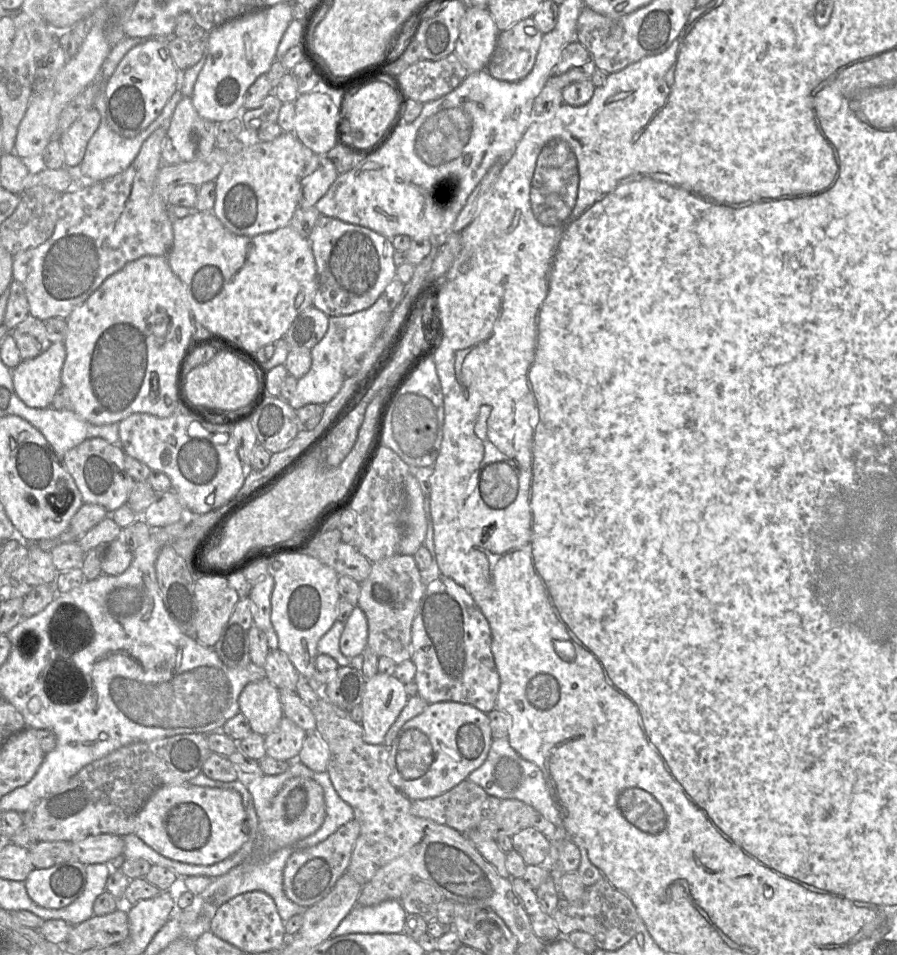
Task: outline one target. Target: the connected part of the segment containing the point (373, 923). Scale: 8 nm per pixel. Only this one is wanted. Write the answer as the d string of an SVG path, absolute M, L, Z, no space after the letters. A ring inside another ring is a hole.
M397 899L386 900L374 906L356 905L329 939L352 933L402 933L407 914Z

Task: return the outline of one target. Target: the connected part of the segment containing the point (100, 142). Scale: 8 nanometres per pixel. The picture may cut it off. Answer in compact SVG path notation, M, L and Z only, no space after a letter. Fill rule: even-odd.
M102 89L101 92L97 95L94 106L94 108L96 108L100 113L100 125L88 142L84 158L79 165L80 172L95 182L102 182L121 174L132 164L132 162L137 157L144 141L155 130L158 128L166 128L168 130L170 119L182 97L183 95L181 91L176 90L164 106L160 115L143 132L133 138L124 138L114 132L108 123L106 113L106 95Z

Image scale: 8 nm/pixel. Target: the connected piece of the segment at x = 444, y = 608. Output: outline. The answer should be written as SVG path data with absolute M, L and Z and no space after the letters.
M445 575L426 585L412 622L410 660L416 667L414 681L418 686L418 695L427 703L454 701L473 705L485 713L496 708L500 676L492 652L490 623L470 593Z

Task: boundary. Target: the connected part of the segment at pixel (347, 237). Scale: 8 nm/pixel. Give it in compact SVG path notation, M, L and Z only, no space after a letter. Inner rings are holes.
M320 215L309 237L316 263L316 293L313 306L329 317L350 315L371 307L396 278L393 255L396 251L391 240L366 227Z

